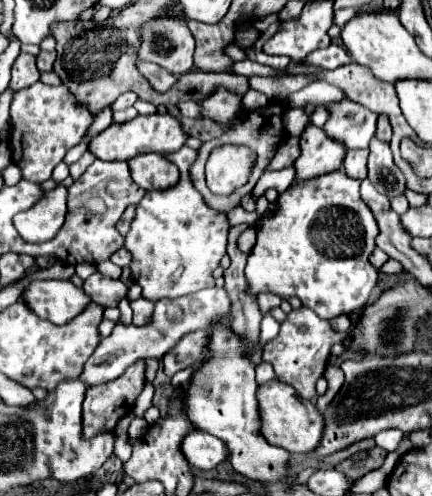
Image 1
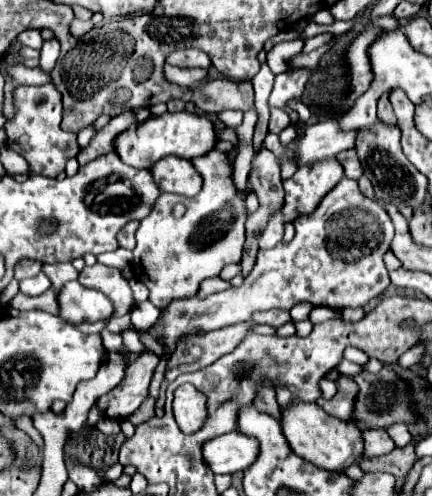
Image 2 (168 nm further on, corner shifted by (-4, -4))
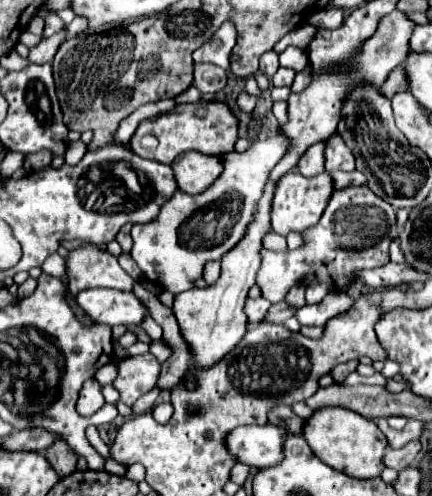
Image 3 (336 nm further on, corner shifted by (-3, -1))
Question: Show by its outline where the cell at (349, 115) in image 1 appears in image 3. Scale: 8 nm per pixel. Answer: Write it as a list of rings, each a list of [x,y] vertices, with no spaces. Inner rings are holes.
[[[277,134],[267,140],[255,142],[245,152],[229,152],[227,156],[219,156],[223,160],[223,176],[219,176],[219,180],[215,180],[211,188],[194,196],[177,190],[171,196],[171,200],[163,204],[155,220],[147,224],[135,224],[131,230],[133,236],[131,256],[141,268],[141,272],[145,274],[145,278],[153,284],[159,284],[163,290],[169,290],[171,294],[179,294],[195,288],[195,280],[203,278],[205,264],[211,260],[221,260],[223,254],[227,254],[243,238],[243,232],[247,232],[247,224],[251,224],[251,216],[255,216],[255,208],[259,196],[263,194],[271,168],[287,154],[287,148],[289,148],[287,138],[283,134]]]

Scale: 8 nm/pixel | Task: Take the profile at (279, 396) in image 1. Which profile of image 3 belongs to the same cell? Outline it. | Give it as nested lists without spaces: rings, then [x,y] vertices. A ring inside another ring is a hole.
[[[319,408],[319,412],[313,412],[313,416],[305,420],[303,436],[319,460],[343,474],[353,478],[373,478],[383,470],[381,456],[387,440],[371,420],[365,420],[357,412],[345,408]]]

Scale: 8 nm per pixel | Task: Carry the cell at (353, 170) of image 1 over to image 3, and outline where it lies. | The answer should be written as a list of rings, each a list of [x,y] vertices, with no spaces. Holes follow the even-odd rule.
[[[333,136],[327,142],[325,148],[325,170],[343,170],[343,172],[353,172],[355,170],[355,158],[351,156],[351,150],[343,144],[341,136]]]

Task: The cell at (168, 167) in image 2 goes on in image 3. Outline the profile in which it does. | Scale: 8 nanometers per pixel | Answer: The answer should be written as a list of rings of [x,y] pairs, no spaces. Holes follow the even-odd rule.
[[[185,152],[171,164],[175,170],[175,182],[179,190],[187,194],[199,194],[213,184],[213,180],[221,174],[223,166],[217,156],[205,156],[201,152]]]

